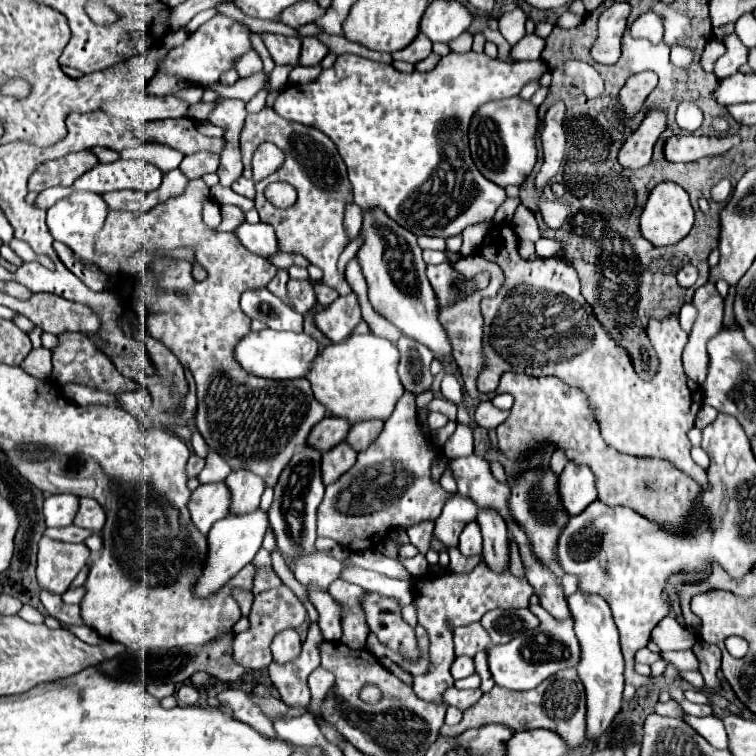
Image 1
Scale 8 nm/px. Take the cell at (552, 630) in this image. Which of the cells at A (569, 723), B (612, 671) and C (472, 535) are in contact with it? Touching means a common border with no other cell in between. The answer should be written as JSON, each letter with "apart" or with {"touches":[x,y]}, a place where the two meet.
{"A":{"touches":[538,684]},"B":{"touches":[577,640]},"C":"apart"}

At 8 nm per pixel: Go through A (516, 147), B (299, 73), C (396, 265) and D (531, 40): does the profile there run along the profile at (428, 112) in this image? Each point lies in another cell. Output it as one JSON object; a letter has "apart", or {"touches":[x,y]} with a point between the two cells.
{"A":{"touches":[469,145]},"B":{"touches":[307,83]},"C":{"touches":[392,219]},"D":{"touches":[528,60]}}

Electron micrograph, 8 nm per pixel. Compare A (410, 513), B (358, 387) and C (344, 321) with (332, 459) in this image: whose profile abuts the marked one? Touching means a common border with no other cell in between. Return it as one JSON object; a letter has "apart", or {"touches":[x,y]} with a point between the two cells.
{"A":{"touches":[344,472]},"B":"apart","C":"apart"}

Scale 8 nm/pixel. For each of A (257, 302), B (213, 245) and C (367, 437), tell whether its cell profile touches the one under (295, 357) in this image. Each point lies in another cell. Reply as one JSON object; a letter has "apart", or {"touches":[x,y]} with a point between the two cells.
{"A":{"touches":[285,330]},"B":{"touches":[257,375]},"C":"apart"}

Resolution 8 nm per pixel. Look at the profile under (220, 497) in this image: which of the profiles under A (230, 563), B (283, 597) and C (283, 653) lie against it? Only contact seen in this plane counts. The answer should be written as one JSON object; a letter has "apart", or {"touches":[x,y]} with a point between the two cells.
{"A":{"touches":[214,523]},"B":"apart","C":"apart"}

